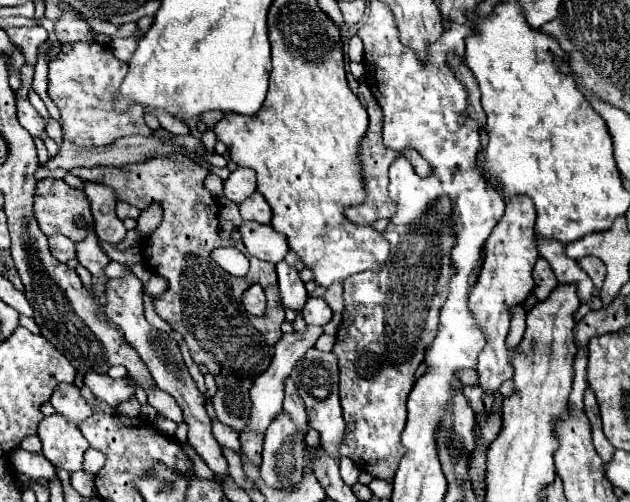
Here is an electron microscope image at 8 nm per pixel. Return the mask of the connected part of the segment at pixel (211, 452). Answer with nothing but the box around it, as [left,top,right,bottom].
[104,267,228,475]

